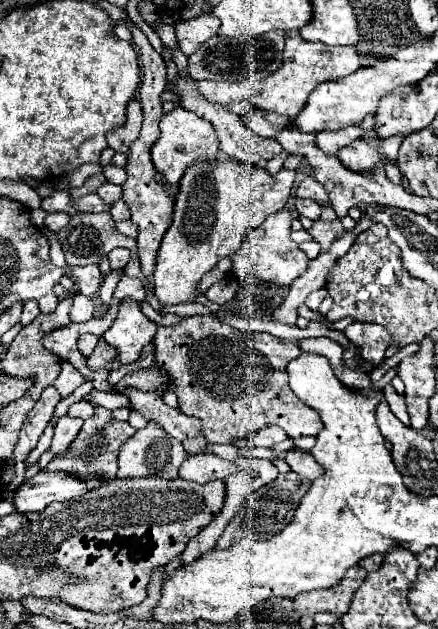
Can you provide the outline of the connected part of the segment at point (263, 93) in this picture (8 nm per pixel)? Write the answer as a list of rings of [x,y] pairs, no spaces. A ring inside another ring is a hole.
[[[297,30],[285,32],[285,52],[283,52],[283,68],[265,80],[245,80],[245,82],[213,82],[213,80],[197,80],[197,90],[201,96],[213,104],[231,104],[239,100],[247,100],[257,108],[265,108],[269,112],[285,114],[295,118],[307,104],[309,94],[327,80],[345,78],[361,68],[359,54],[355,46],[327,46],[323,42],[307,42],[299,36]]]

